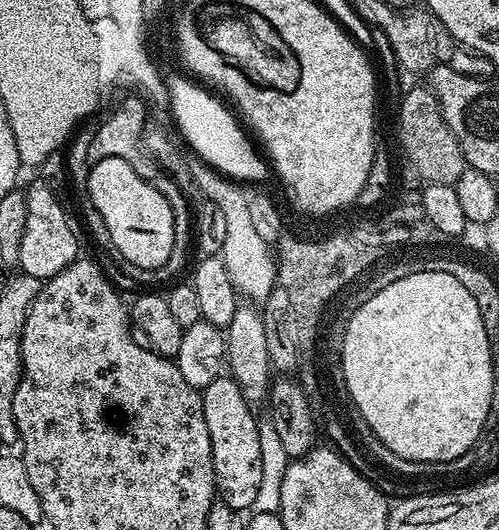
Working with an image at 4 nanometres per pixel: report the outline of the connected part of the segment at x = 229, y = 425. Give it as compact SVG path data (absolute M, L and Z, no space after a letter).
M232 377L211 381L211 385L201 391L201 400L207 433L211 437L213 478L220 488L220 498L231 509L244 512L244 507L252 508L255 493L259 493L259 481L263 478L263 460L259 457L258 416L253 416L254 408Z

